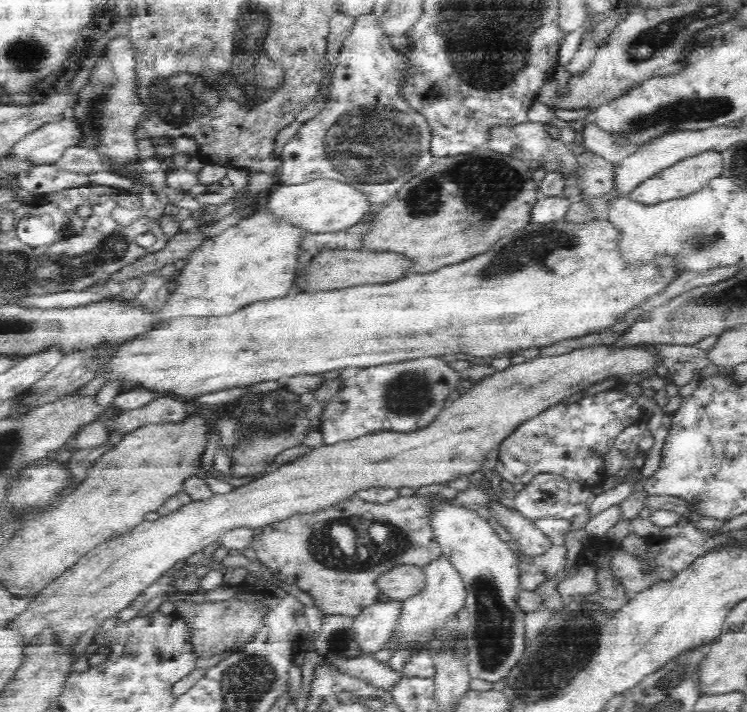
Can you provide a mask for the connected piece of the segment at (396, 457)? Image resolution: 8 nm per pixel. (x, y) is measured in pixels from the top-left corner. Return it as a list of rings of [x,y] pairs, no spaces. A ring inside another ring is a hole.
[[[642,342],[642,343],[639,343],[639,344],[634,344],[634,345],[628,345],[628,347],[622,347],[622,348],[618,348],[618,347],[616,347],[616,346],[615,346],[615,345],[614,345],[614,344],[612,344],[612,345],[596,345],[596,344],[594,344],[594,346],[586,346],[586,347],[584,347],[584,348],[581,348],[581,349],[578,349],[578,350],[572,350],[572,351],[570,351],[570,352],[568,352],[568,353],[566,353],[566,354],[559,354],[559,355],[558,355],[558,356],[556,356],[556,355],[550,355],[550,356],[545,356],[545,357],[536,357],[536,358],[535,358],[535,359],[530,359],[530,360],[526,360],[526,361],[524,361],[524,362],[523,362],[523,363],[521,363],[521,364],[515,364],[515,365],[512,365],[512,364],[511,364],[511,365],[510,365],[510,366],[509,366],[509,367],[508,367],[508,368],[507,368],[507,369],[506,369],[506,370],[503,370],[503,371],[494,371],[494,372],[493,372],[493,373],[492,373],[492,374],[490,374],[490,375],[487,375],[487,376],[484,376],[484,377],[483,377],[483,379],[480,379],[480,380],[478,380],[478,382],[474,382],[474,385],[473,385],[473,387],[472,387],[472,388],[471,388],[471,389],[470,389],[470,390],[469,390],[469,391],[467,391],[467,392],[466,392],[466,394],[464,394],[464,395],[462,395],[462,396],[461,396],[461,397],[460,397],[460,398],[458,398],[458,400],[456,400],[456,401],[454,401],[454,402],[452,402],[452,404],[450,404],[450,406],[449,406],[449,407],[448,407],[448,408],[445,408],[445,410],[444,410],[444,411],[443,411],[443,412],[442,412],[442,414],[440,414],[440,416],[438,416],[438,418],[436,418],[436,420],[434,420],[434,422],[432,422],[432,424],[430,424],[430,425],[429,425],[429,426],[428,426],[428,427],[427,427],[427,428],[426,428],[426,429],[423,429],[423,430],[420,430],[420,431],[418,431],[418,432],[417,432],[417,433],[410,433],[410,434],[402,434],[402,433],[394,433],[394,432],[393,432],[393,431],[390,431],[390,432],[385,432],[385,433],[376,433],[376,434],[372,434],[372,435],[370,435],[370,436],[369,436],[369,437],[366,437],[366,438],[358,438],[358,441],[354,441],[354,442],[342,442],[342,443],[340,443],[340,444],[338,444],[338,445],[334,445],[334,446],[325,446],[325,447],[318,447],[318,449],[314,449],[314,450],[313,450],[313,451],[312,451],[312,452],[311,452],[311,453],[308,453],[308,454],[307,454],[307,455],[304,455],[304,456],[303,456],[303,457],[299,457],[299,458],[298,458],[298,459],[296,459],[296,460],[295,460],[295,461],[294,461],[294,462],[291,462],[291,463],[287,463],[287,464],[285,464],[285,465],[283,465],[283,466],[281,466],[281,467],[280,467],[280,468],[278,468],[278,469],[277,469],[277,470],[276,470],[276,471],[274,471],[274,472],[272,472],[272,473],[269,473],[269,474],[267,474],[267,475],[265,475],[265,476],[263,476],[263,477],[261,477],[261,478],[260,478],[260,479],[258,479],[258,480],[255,480],[255,481],[252,481],[252,482],[250,482],[250,483],[249,483],[249,484],[246,484],[246,485],[244,485],[244,486],[242,486],[242,487],[239,487],[239,488],[235,488],[235,489],[234,489],[234,490],[233,490],[233,491],[230,491],[230,492],[229,492],[229,493],[224,493],[224,494],[219,494],[219,495],[214,495],[214,496],[212,496],[212,498],[209,498],[209,499],[208,499],[208,500],[201,500],[201,501],[192,501],[192,500],[191,500],[191,501],[190,501],[190,502],[188,502],[188,504],[184,504],[184,506],[180,506],[180,507],[178,507],[178,508],[176,508],[176,510],[174,510],[174,512],[170,512],[170,514],[166,514],[166,515],[160,515],[160,518],[159,518],[159,517],[158,517],[158,520],[157,520],[157,519],[152,519],[152,520],[142,520],[142,522],[138,522],[138,524],[136,524],[136,526],[130,526],[130,527],[129,527],[129,528],[128,528],[128,530],[124,530],[124,531],[123,531],[123,532],[120,532],[120,534],[116,534],[116,535],[115,535],[115,536],[112,536],[112,537],[113,537],[113,538],[112,538],[112,539],[107,539],[107,540],[106,540],[106,541],[103,541],[103,542],[102,542],[102,543],[101,543],[101,544],[100,544],[100,545],[99,545],[99,546],[98,546],[98,547],[95,547],[95,548],[94,548],[94,549],[93,549],[93,550],[92,550],[92,551],[91,551],[91,552],[90,552],[90,553],[89,553],[89,554],[88,554],[88,555],[86,555],[86,556],[85,556],[85,557],[84,557],[84,558],[82,558],[82,559],[81,559],[81,560],[82,560],[82,562],[78,562],[78,564],[76,564],[76,565],[74,565],[74,570],[68,570],[68,572],[66,572],[66,574],[62,574],[62,578],[58,578],[58,582],[54,582],[54,584],[51,584],[51,585],[50,585],[50,586],[49,586],[49,588],[50,588],[50,590],[48,590],[48,589],[44,589],[44,590],[42,590],[42,592],[41,592],[41,593],[40,593],[40,594],[39,594],[39,595],[38,595],[38,596],[37,596],[37,597],[36,597],[36,600],[33,600],[33,601],[32,601],[32,602],[31,602],[31,603],[30,603],[30,604],[29,604],[29,605],[28,605],[28,610],[26,610],[26,612],[22,612],[22,614],[20,614],[20,616],[18,616],[18,618],[16,618],[16,620],[14,620],[14,622],[18,622],[18,626],[22,626],[22,628],[21,628],[21,630],[25,630],[25,638],[28,638],[28,639],[29,639],[29,640],[30,640],[30,641],[32,641],[32,640],[33,640],[33,638],[34,638],[34,635],[36,635],[36,634],[38,634],[38,630],[42,630],[42,628],[46,628],[46,626],[56,626],[56,627],[57,627],[57,630],[60,630],[60,635],[61,635],[61,638],[62,638],[62,639],[64,639],[64,642],[62,642],[62,643],[74,643],[74,644],[75,644],[75,643],[76,643],[76,642],[77,642],[77,641],[78,641],[78,638],[79,638],[79,637],[80,637],[80,636],[81,636],[81,634],[82,634],[82,633],[83,633],[83,632],[87,632],[87,631],[88,631],[88,630],[89,630],[89,629],[91,629],[91,628],[95,628],[95,627],[98,627],[98,626],[100,626],[100,625],[101,625],[101,624],[102,624],[102,622],[104,622],[104,621],[105,621],[105,620],[106,620],[106,619],[107,619],[107,618],[110,618],[110,617],[112,617],[112,616],[114,616],[114,615],[115,615],[115,614],[116,614],[116,613],[118,613],[118,612],[119,612],[119,611],[121,611],[121,610],[122,610],[122,609],[123,609],[123,608],[126,608],[126,607],[127,607],[127,606],[128,606],[128,605],[129,605],[129,604],[130,604],[130,602],[132,602],[132,601],[133,601],[133,600],[134,600],[134,599],[136,599],[136,597],[137,597],[137,596],[138,596],[138,595],[139,595],[139,594],[142,594],[142,592],[144,592],[144,590],[146,590],[146,588],[148,588],[148,587],[149,587],[149,586],[150,586],[150,585],[151,585],[151,584],[154,584],[154,583],[155,583],[155,582],[158,582],[158,580],[160,580],[160,577],[161,577],[161,576],[164,576],[164,575],[165,575],[165,574],[166,574],[166,573],[168,573],[168,572],[170,572],[170,570],[172,570],[172,566],[174,566],[174,564],[176,564],[176,562],[180,562],[180,560],[189,560],[189,561],[190,561],[190,562],[192,562],[192,561],[193,561],[193,560],[194,560],[194,559],[196,559],[196,558],[198,558],[198,557],[200,557],[200,556],[201,556],[201,555],[203,555],[203,551],[204,551],[204,549],[205,549],[205,548],[206,548],[206,547],[207,547],[207,546],[210,546],[210,545],[211,545],[211,544],[213,544],[213,543],[214,543],[214,542],[217,542],[217,541],[220,541],[220,539],[221,539],[221,536],[222,536],[222,535],[223,535],[223,534],[224,534],[224,532],[228,532],[228,530],[230,530],[230,528],[236,528],[236,526],[247,526],[247,527],[248,527],[248,528],[251,528],[251,529],[253,529],[253,530],[255,530],[255,531],[257,531],[257,530],[258,530],[258,529],[259,529],[259,528],[261,528],[261,527],[262,527],[262,526],[266,526],[266,524],[270,524],[270,522],[274,522],[274,520],[278,520],[278,519],[280,519],[280,518],[286,518],[286,516],[287,516],[287,515],[290,515],[290,514],[294,514],[294,512],[295,512],[295,511],[296,511],[296,510],[318,510],[318,508],[320,508],[320,509],[322,509],[322,508],[323,508],[323,507],[324,507],[324,506],[330,506],[330,505],[334,505],[334,504],[335,504],[335,503],[336,503],[336,502],[338,502],[338,500],[346,500],[346,499],[348,499],[348,498],[349,498],[349,497],[352,497],[352,491],[354,491],[354,490],[358,490],[358,488],[360,488],[360,487],[372,487],[372,486],[374,486],[374,487],[390,487],[390,488],[397,488],[397,489],[398,489],[398,488],[401,488],[401,487],[411,487],[411,488],[413,488],[413,489],[414,489],[414,490],[416,490],[416,489],[417,489],[417,488],[419,488],[419,487],[423,487],[423,486],[425,486],[425,485],[433,485],[433,484],[435,484],[435,485],[440,485],[440,484],[441,484],[441,483],[442,483],[442,484],[447,484],[447,482],[449,482],[449,481],[455,481],[455,480],[456,480],[456,479],[457,479],[457,478],[460,478],[460,477],[462,477],[462,476],[470,476],[470,475],[472,475],[472,474],[473,474],[473,473],[476,473],[476,472],[478,472],[478,471],[480,471],[480,470],[481,470],[481,468],[482,468],[482,466],[484,466],[484,464],[485,464],[485,462],[484,462],[484,461],[485,461],[485,460],[486,460],[486,459],[485,459],[485,456],[488,456],[488,452],[490,452],[490,451],[491,451],[491,450],[492,450],[492,449],[493,449],[493,448],[495,448],[495,447],[499,447],[499,445],[500,445],[500,444],[502,444],[502,442],[504,442],[504,440],[505,440],[505,439],[506,439],[506,438],[507,438],[507,437],[508,437],[508,436],[510,436],[510,434],[513,434],[513,433],[514,433],[514,432],[515,432],[515,431],[516,431],[516,430],[517,430],[517,429],[518,429],[518,428],[519,428],[519,427],[520,427],[520,424],[523,424],[523,423],[524,423],[524,422],[527,422],[527,420],[528,420],[528,419],[532,419],[532,418],[533,418],[533,417],[536,417],[536,416],[538,416],[538,414],[541,414],[541,413],[542,413],[542,412],[543,412],[543,411],[544,411],[544,410],[547,410],[547,409],[548,409],[548,408],[549,408],[549,407],[552,407],[552,406],[555,406],[555,405],[558,405],[558,404],[559,404],[559,403],[560,403],[560,402],[561,402],[561,401],[562,401],[562,400],[563,400],[563,399],[566,399],[566,398],[567,398],[567,397],[569,397],[569,396],[571,396],[571,395],[575,395],[575,394],[578,394],[578,392],[581,392],[581,391],[582,391],[582,390],[584,390],[584,389],[588,389],[588,388],[589,388],[589,387],[590,387],[590,386],[592,386],[592,385],[593,385],[593,384],[596,384],[596,383],[598,383],[598,382],[602,382],[602,381],[603,381],[603,380],[606,380],[606,378],[612,378],[612,376],[619,376],[619,377],[621,377],[621,376],[622,376],[622,375],[624,375],[624,374],[642,374],[642,372],[650,372],[650,370],[656,370],[656,368],[658,368],[658,366],[662,366],[662,364],[664,364],[664,362],[662,362],[662,360],[664,360],[664,358],[662,358],[662,356],[660,356],[660,354],[658,354],[658,352],[654,352],[654,350],[652,350],[652,348],[647,348],[647,347],[646,347],[646,345],[645,345],[645,346],[642,346],[642,344],[646,344],[646,345],[656,345],[656,342],[650,342],[650,344],[647,344],[647,342]]]

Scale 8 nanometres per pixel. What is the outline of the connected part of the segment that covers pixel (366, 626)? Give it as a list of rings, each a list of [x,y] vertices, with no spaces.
[[[376,601],[352,616],[352,639],[361,654],[371,655],[387,648],[387,635],[398,618],[398,606],[399,601]]]

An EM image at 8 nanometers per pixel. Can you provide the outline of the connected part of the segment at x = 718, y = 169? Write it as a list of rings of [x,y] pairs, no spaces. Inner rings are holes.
[[[702,150],[698,154],[687,155],[686,158],[680,158],[672,164],[666,166],[662,170],[658,170],[656,174],[652,174],[650,178],[642,180],[638,186],[634,186],[630,190],[629,195],[638,202],[654,203],[662,202],[662,200],[670,198],[680,198],[687,194],[692,194],[696,190],[702,190],[713,178],[723,174],[725,162],[720,150]]]

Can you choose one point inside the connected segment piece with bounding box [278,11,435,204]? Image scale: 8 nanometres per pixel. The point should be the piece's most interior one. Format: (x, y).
(367, 136)

